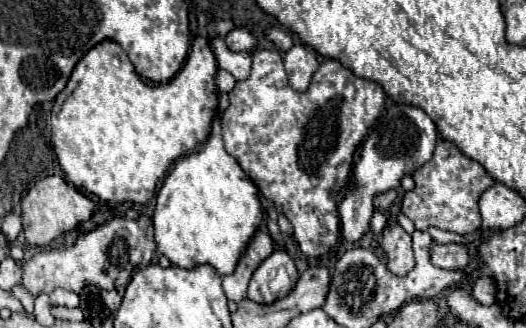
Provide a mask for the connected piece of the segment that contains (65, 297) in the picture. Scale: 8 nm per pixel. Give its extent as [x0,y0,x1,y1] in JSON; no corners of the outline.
[50,288,80,309]

